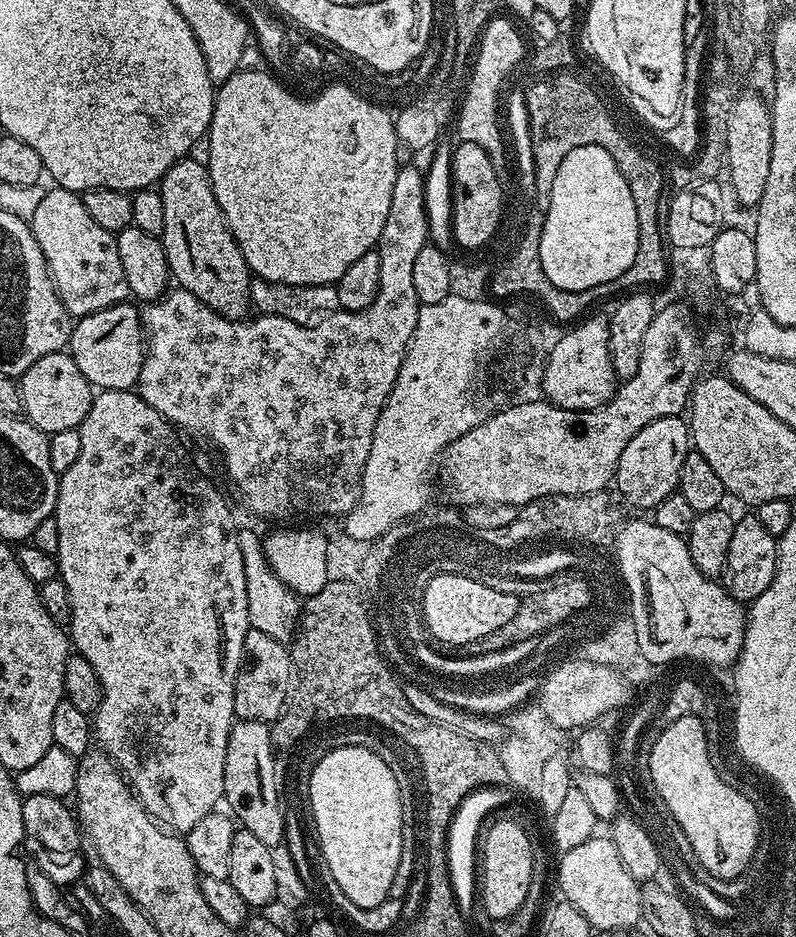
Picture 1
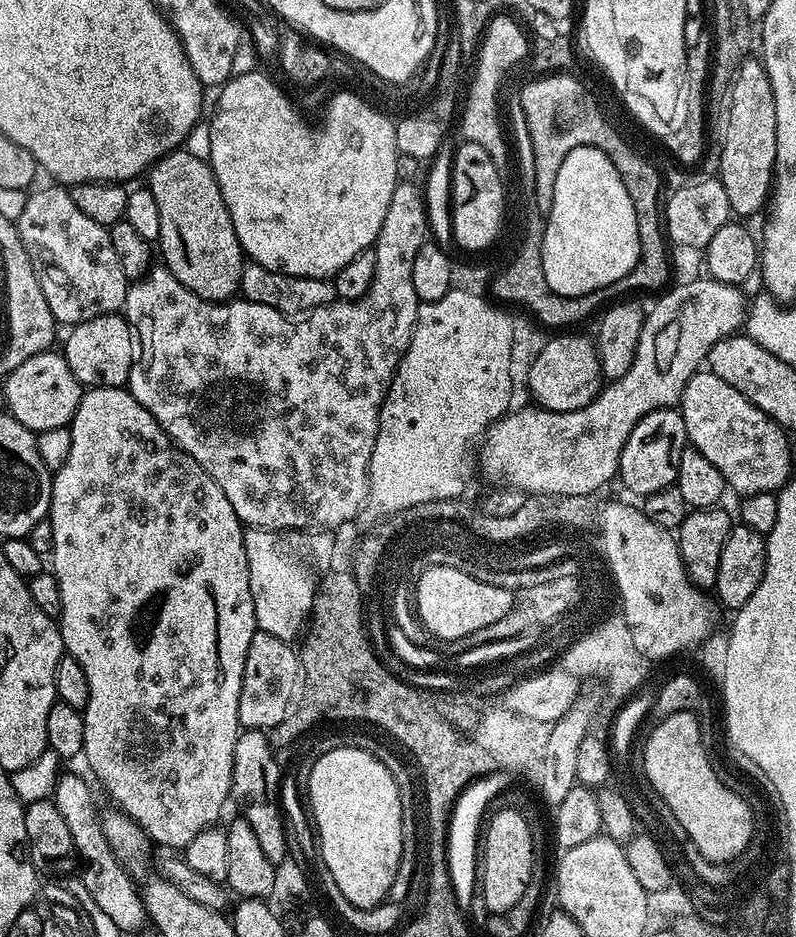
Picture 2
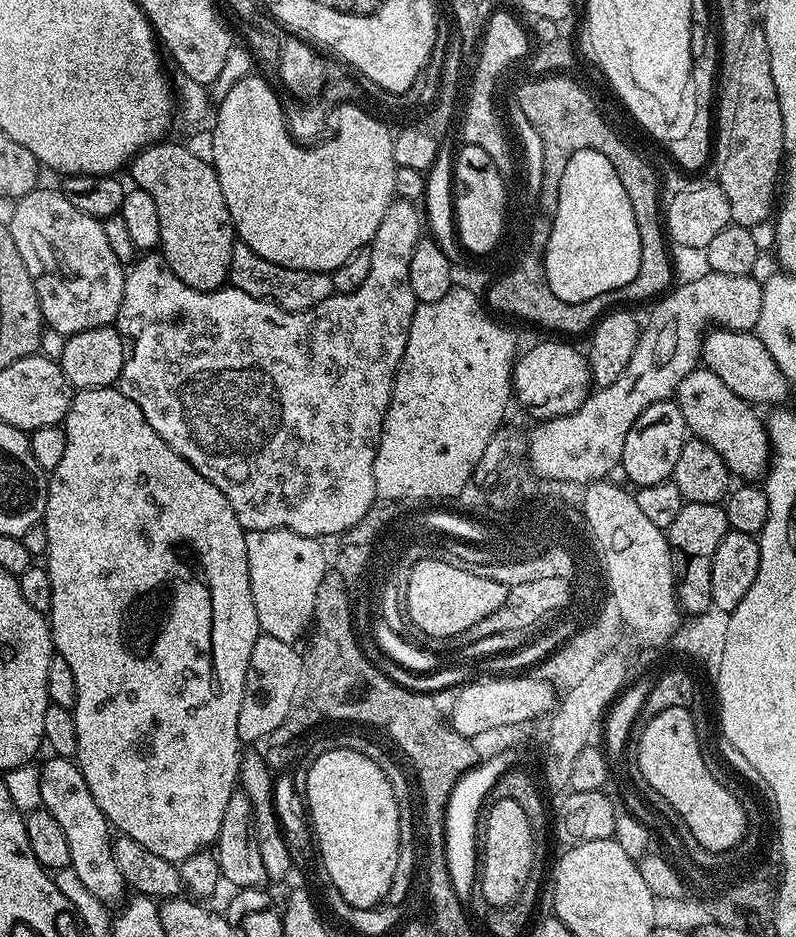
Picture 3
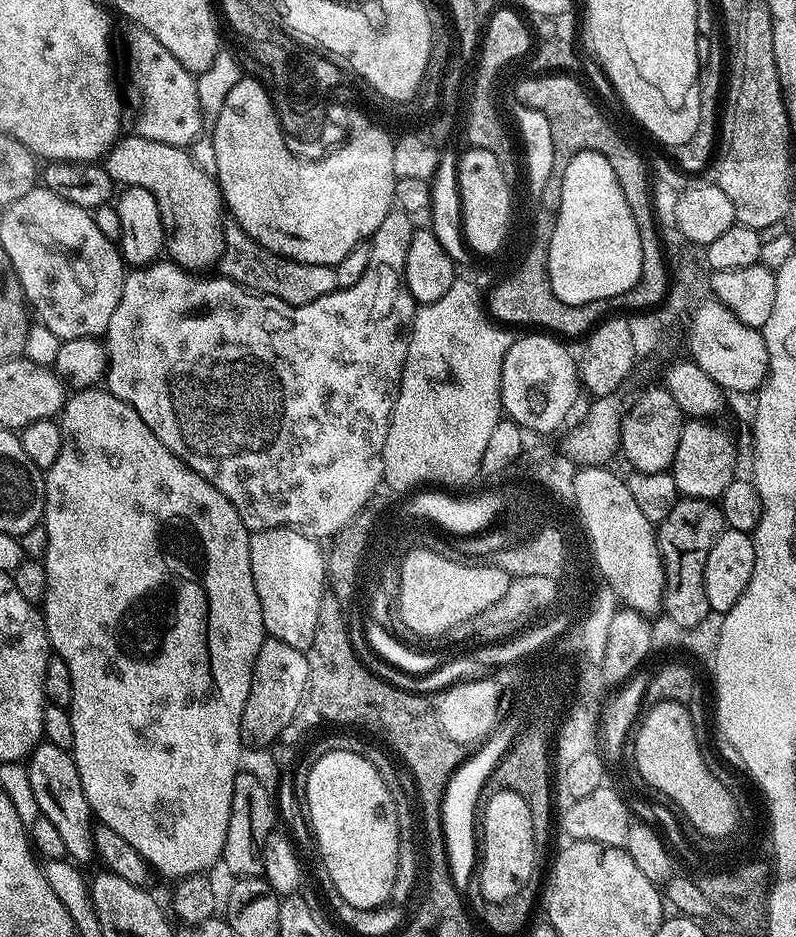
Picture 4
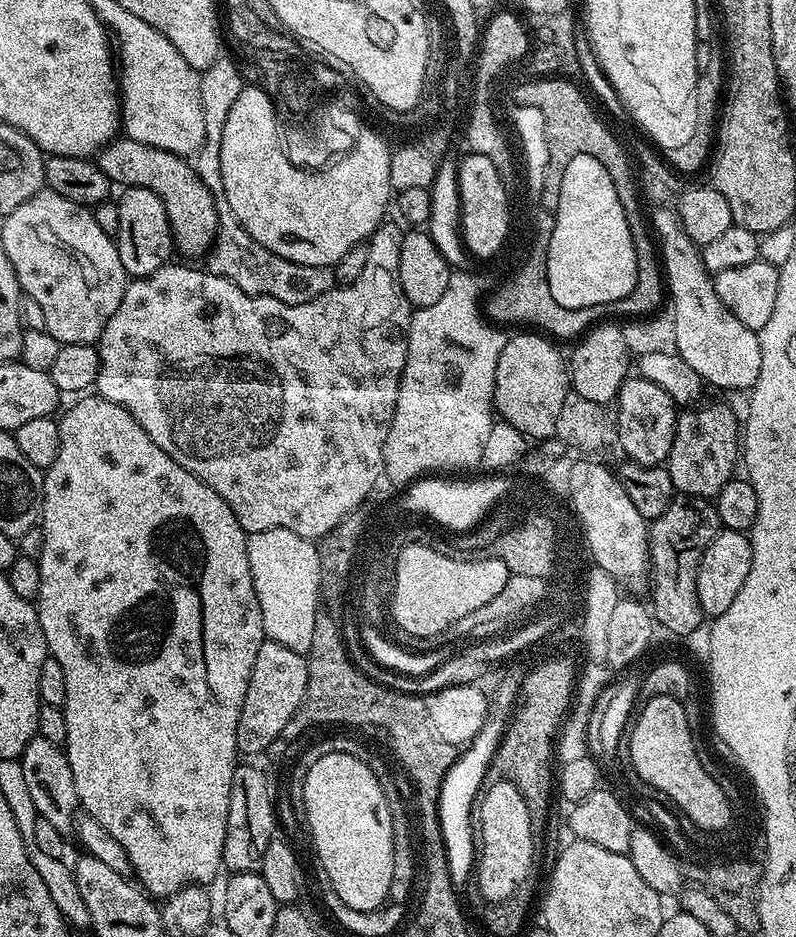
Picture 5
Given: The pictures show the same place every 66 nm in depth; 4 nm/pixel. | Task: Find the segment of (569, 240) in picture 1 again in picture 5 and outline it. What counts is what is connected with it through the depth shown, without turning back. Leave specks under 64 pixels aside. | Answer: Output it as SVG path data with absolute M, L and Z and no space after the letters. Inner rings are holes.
M590 154L570 158L562 174L554 215L548 281L558 306L585 308L626 298L636 281L636 247L618 190L614 190L614 182L598 158L590 158Z

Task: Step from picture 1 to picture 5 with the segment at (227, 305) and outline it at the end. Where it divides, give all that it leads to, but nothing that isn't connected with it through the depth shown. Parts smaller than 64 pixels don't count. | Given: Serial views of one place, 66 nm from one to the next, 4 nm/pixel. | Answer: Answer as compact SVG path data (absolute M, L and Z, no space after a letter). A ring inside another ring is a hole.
M116 138L100 149L98 163L113 185L145 188L158 194L168 215L172 242L177 253L204 258L212 251L216 231L220 229L220 219L216 213L217 197L212 195L202 178L198 178L195 167L183 155L156 149L129 138Z

